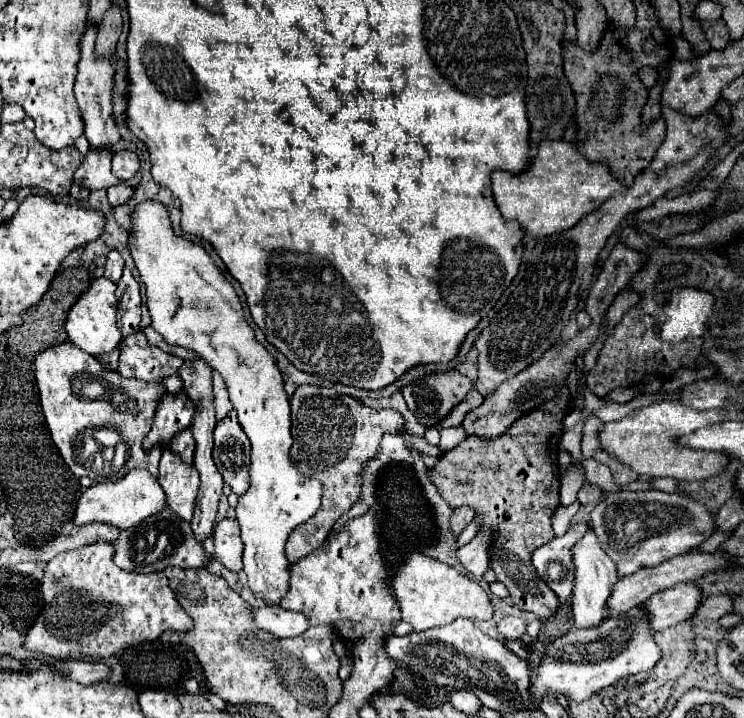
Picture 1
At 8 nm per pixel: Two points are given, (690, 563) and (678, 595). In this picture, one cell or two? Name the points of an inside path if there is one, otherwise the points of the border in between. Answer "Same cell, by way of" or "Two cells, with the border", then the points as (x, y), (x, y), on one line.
Two cells, with the border (641, 606), (651, 596), (653, 596), (653, 594), (656, 594), (661, 590), (672, 588), (673, 586), (676, 586), (680, 583), (692, 583)

